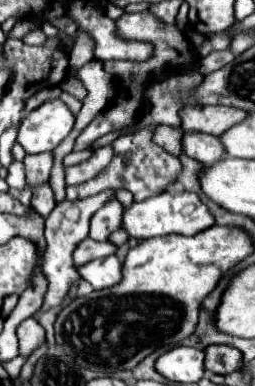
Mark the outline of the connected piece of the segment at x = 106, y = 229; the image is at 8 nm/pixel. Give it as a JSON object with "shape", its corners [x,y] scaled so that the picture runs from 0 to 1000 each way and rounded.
{"shape":[[[427,521],[404,541],[388,541],[365,567],[357,567],[357,598],[349,614],[373,624],[427,624],[427,609],[459,593],[475,593],[475,562],[482,562],[482,536],[475,526]]]}

